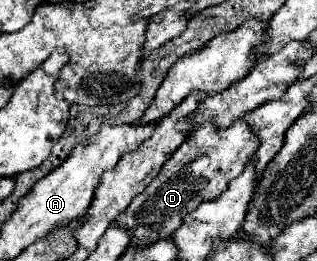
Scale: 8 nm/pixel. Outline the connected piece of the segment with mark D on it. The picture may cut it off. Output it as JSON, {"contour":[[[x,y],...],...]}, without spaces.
{"contour":[[[240,117],[228,129],[212,129],[212,125],[200,125],[194,129],[174,155],[164,163],[160,175],[132,199],[130,207],[116,219],[120,227],[130,229],[132,245],[150,245],[162,237],[170,237],[200,203],[218,197],[228,183],[238,177],[246,163],[258,151],[256,133]]]}

